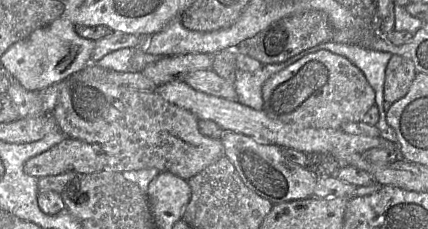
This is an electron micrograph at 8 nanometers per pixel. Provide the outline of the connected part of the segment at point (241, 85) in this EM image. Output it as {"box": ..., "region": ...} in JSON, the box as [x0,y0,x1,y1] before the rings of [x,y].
{"box":[233,61,286,111],"region":[[[286,61],[263,65],[260,70],[250,73],[237,68],[233,85],[237,93],[237,102],[254,110],[262,111],[262,87],[277,72],[286,68]]]}

